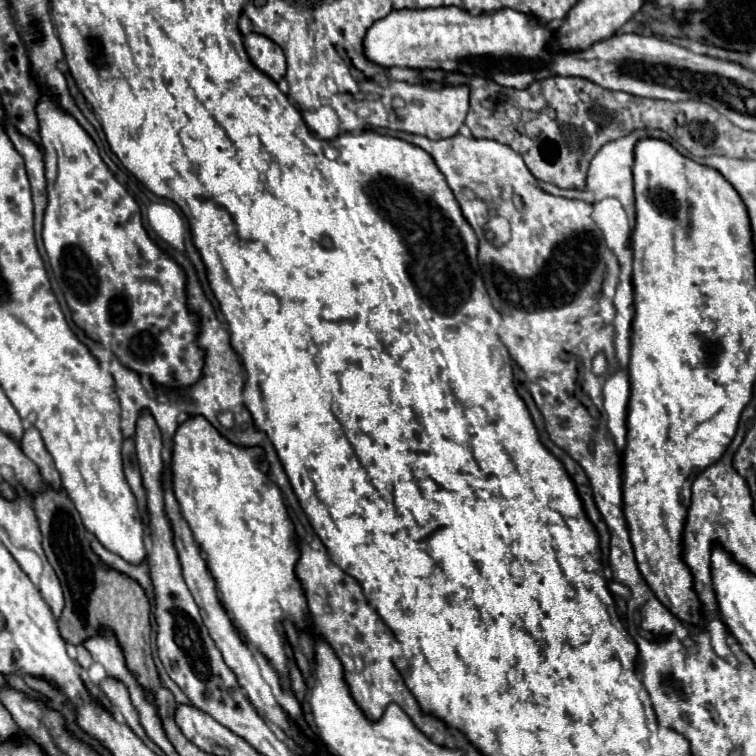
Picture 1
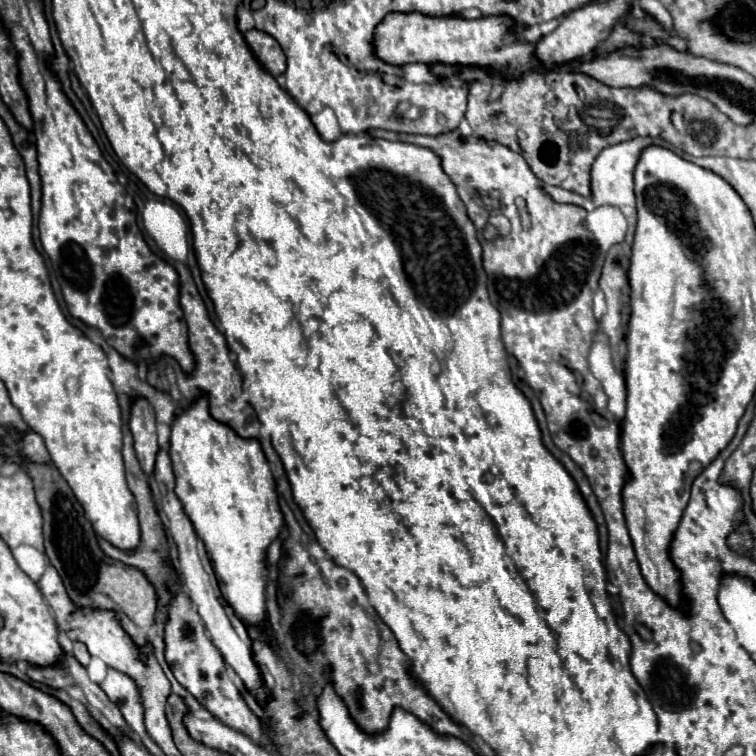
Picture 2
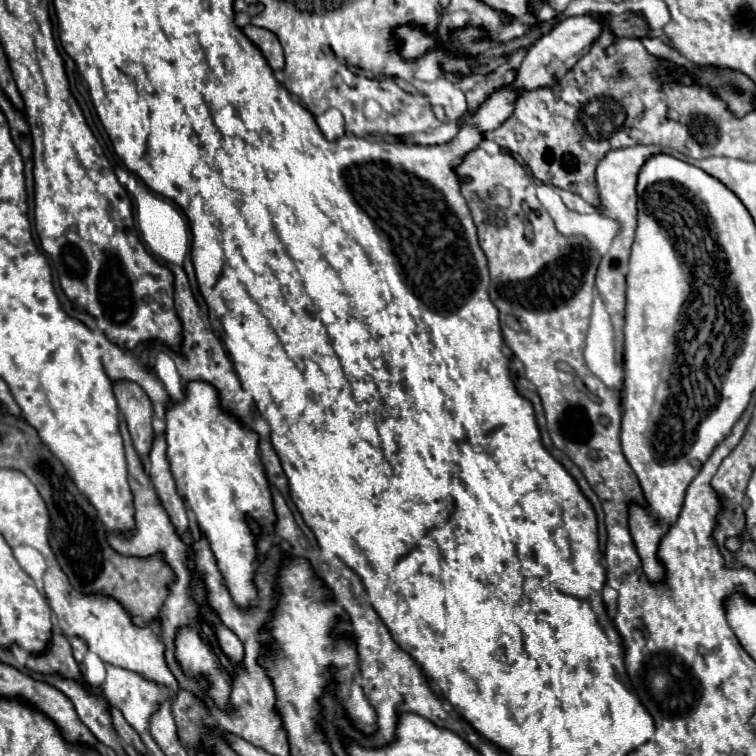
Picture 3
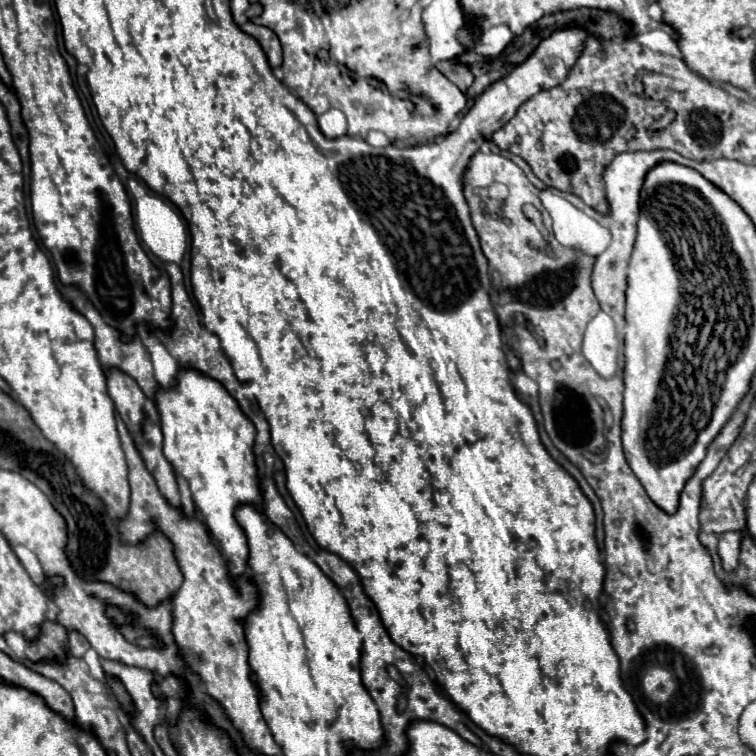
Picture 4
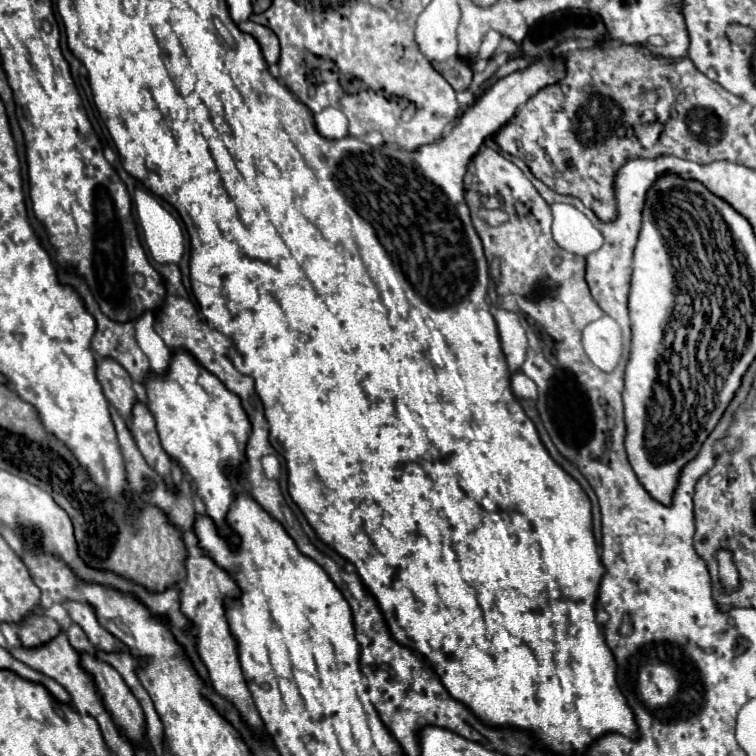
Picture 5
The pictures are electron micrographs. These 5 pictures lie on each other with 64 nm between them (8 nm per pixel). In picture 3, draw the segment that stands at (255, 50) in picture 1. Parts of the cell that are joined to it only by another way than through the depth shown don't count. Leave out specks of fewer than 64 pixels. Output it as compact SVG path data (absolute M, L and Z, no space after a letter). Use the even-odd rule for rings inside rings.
M252 24L244 26L242 32L262 52L262 56L266 58L266 62L270 64L272 70L282 70L284 68L284 52L282 52L282 46L272 32L268 32L264 28L258 28L258 26L252 26Z

